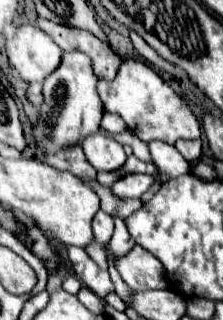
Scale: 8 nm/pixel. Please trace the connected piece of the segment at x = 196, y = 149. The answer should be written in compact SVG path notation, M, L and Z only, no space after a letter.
M176 141L174 145L186 161L196 161L200 157L200 141Z

